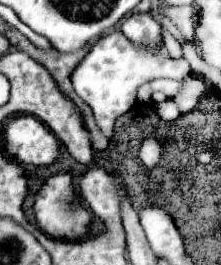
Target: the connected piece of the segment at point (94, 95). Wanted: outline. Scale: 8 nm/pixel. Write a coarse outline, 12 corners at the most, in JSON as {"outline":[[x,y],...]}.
{"outline":[[101,36],[69,76],[107,140],[137,88],[183,80],[187,60]]}

